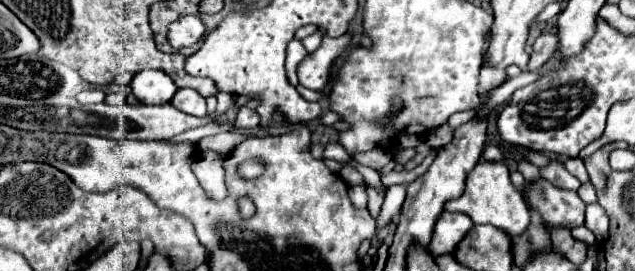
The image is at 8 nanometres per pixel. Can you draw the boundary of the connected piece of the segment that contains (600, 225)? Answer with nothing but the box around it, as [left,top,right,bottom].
[585,203,609,243]

